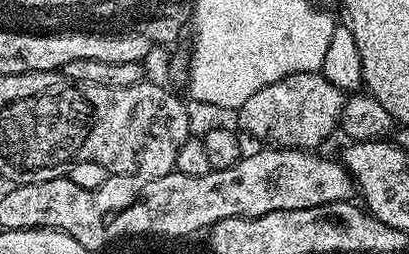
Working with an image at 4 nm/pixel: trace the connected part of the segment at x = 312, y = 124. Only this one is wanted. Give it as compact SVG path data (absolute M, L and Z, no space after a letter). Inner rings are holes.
M322 73L297 74L293 80L269 84L261 88L261 92L253 92L253 96L249 96L249 100L239 106L238 129L244 135L252 134L263 141L260 143L275 148L311 152L319 148L315 146L321 145L331 133L339 130L344 101L345 94L334 87Z

